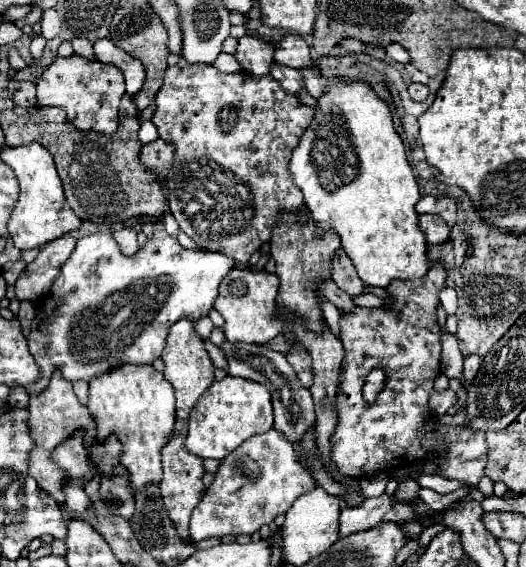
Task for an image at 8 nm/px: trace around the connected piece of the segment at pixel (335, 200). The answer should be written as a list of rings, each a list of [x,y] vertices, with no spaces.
[[[331,77],[313,111],[315,119],[311,119],[311,127],[301,135],[289,161],[291,179],[303,191],[311,217],[319,227],[331,227],[339,233],[341,245],[351,257],[363,283],[387,287],[395,279],[421,279],[429,269],[427,241],[417,225],[415,211],[415,203],[421,199],[421,193],[407,163],[403,141],[395,131],[391,109],[377,97],[367,81]]]

